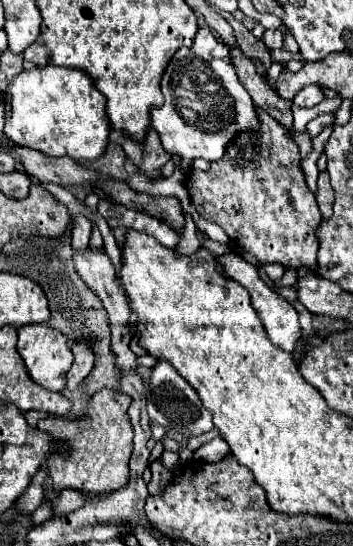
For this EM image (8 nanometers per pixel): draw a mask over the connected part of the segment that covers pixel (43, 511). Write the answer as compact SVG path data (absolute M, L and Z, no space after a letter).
M44 494L41 504L32 514L32 527L30 527L30 530L33 529L34 527L38 527L40 523L46 521L46 519L48 519L49 516L51 516L51 513L52 513L51 500Z

